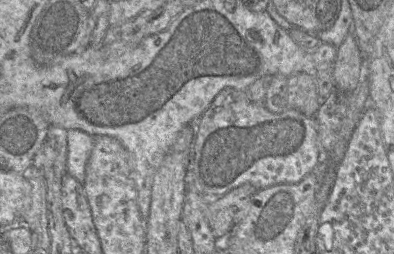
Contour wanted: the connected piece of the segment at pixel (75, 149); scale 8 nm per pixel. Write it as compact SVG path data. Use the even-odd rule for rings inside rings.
M79 129L67 130L67 173L82 182L88 159L94 146L94 137Z

